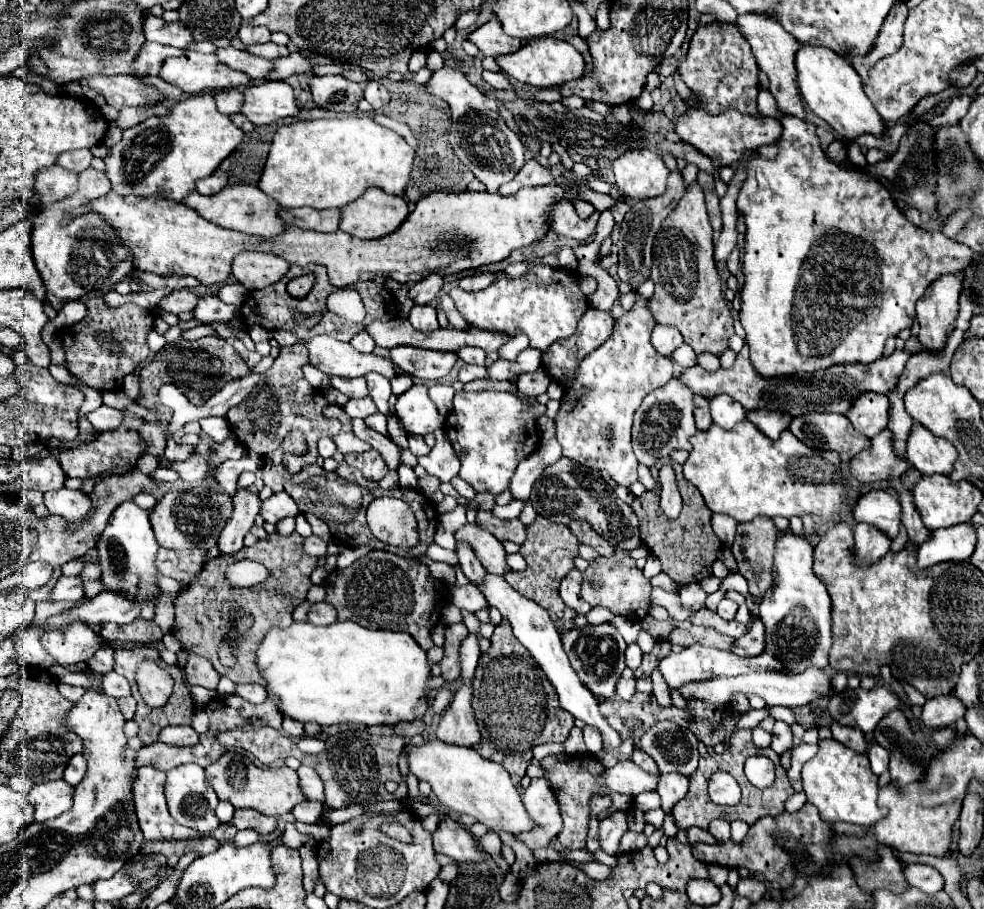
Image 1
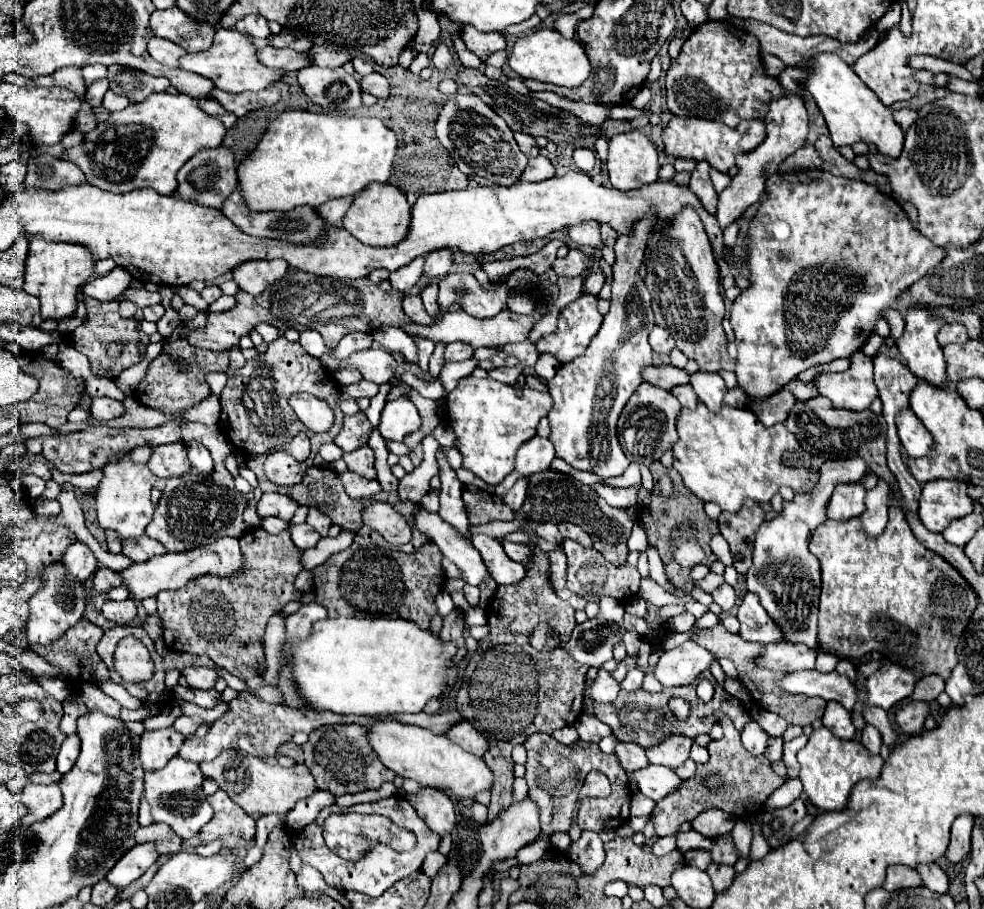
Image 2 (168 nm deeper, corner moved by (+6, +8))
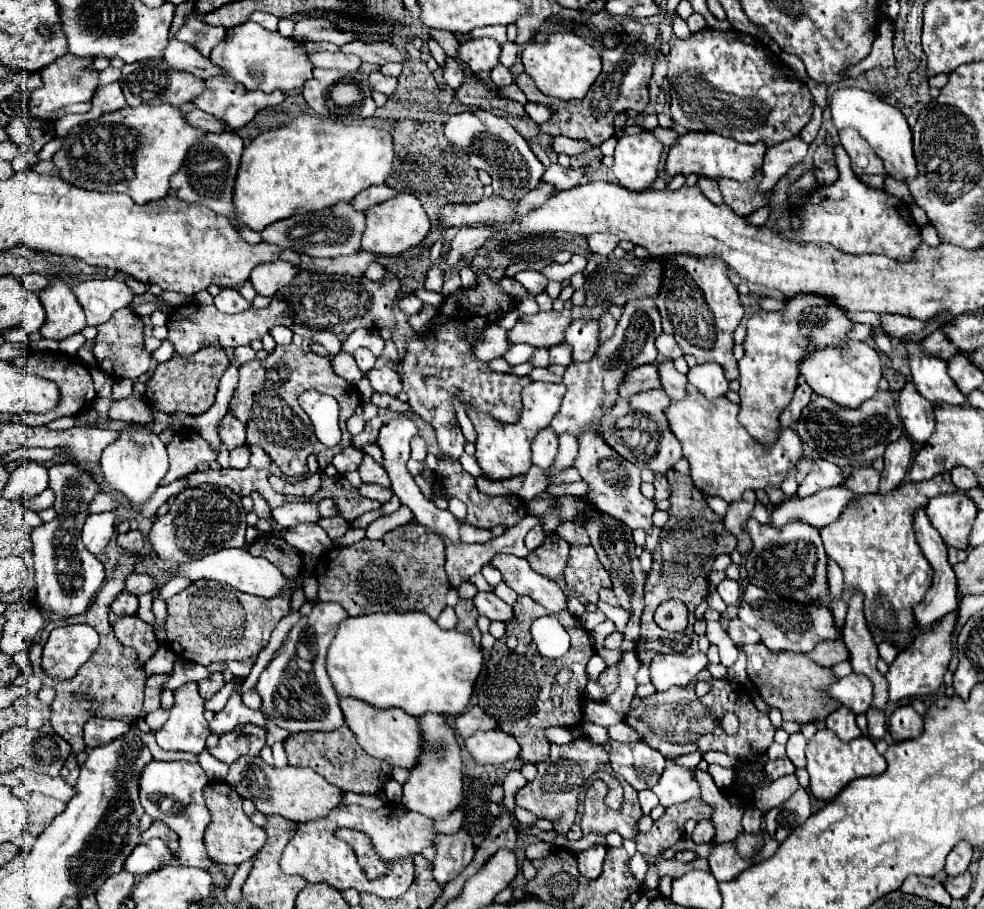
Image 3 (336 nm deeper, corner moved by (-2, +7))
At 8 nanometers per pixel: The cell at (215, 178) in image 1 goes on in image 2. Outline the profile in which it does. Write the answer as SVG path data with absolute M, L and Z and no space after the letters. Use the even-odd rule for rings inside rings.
M219 145L213 149L203 149L199 151L199 155L193 155L181 169L179 169L179 187L177 193L181 199L185 201L193 201L211 209L221 209L223 201L231 195L231 191L235 191L237 187L237 173L235 173L235 159L233 159L233 151L227 145Z

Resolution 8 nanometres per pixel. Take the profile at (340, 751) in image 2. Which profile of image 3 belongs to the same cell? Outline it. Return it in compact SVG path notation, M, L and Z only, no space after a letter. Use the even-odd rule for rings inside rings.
M341 726L331 732L299 732L291 734L285 742L285 752L291 766L307 766L321 774L327 782L343 792L355 794L379 794L387 780L391 780L391 768L383 760L369 756L357 742L349 726Z

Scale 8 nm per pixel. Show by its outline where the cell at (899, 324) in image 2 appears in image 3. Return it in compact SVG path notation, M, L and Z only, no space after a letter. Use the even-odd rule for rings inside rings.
M871 311L847 312L847 316L855 323L867 324L873 327L880 327L881 325L881 315Z

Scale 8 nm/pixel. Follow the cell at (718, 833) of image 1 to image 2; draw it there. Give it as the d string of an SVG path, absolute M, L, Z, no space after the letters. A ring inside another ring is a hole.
M709 809L709 811L703 811L699 813L691 825L695 831L699 831L701 835L713 839L713 837L719 837L723 833L731 833L733 825L735 825L735 817L733 815L727 815L725 811L719 811L719 809Z

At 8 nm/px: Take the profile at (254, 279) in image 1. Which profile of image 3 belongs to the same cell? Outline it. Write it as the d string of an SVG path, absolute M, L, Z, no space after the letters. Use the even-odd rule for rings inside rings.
M277 260L277 262L261 264L259 268L255 268L251 272L249 280L251 280L253 288L257 290L257 294L273 296L279 288L287 286L297 272L299 272L299 268L295 268L291 262Z

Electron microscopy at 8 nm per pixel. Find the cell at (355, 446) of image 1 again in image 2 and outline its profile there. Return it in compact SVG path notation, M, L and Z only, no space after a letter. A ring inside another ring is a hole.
M357 413L353 417L345 417L343 429L335 437L335 443L343 451L353 451L353 449L359 449L361 445L365 445L369 441L371 431L373 431L373 425L365 417L365 413Z

